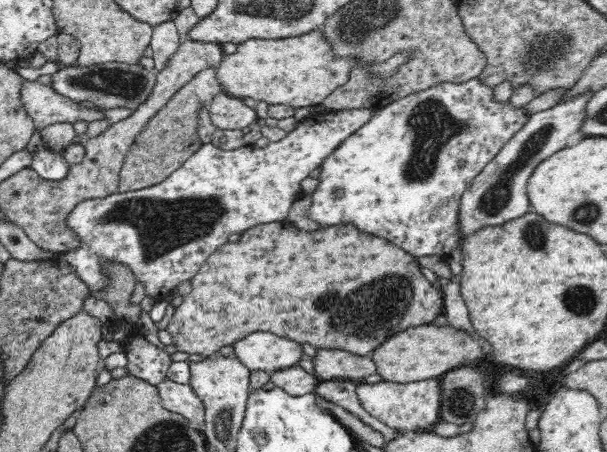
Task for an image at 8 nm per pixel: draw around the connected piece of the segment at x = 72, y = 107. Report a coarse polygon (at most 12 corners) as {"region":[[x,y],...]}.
{"region":[[23,82],[25,111],[41,131],[56,123],[107,121],[42,83]]}

